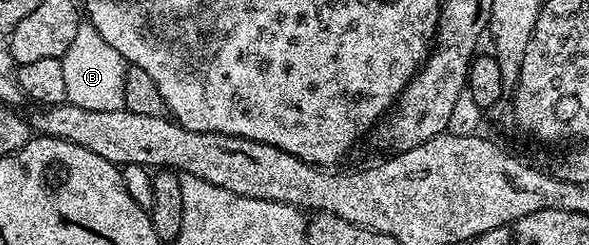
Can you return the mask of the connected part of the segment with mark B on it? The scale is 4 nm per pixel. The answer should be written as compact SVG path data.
M81 22L70 49L59 59L62 65L62 74L66 80L66 97L78 109L98 109L98 113L124 110L122 93L126 89L126 73L129 64L125 63L122 53L114 49L94 29L90 22Z

